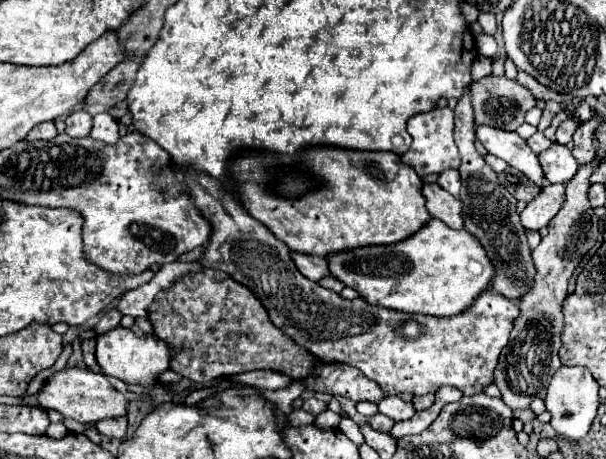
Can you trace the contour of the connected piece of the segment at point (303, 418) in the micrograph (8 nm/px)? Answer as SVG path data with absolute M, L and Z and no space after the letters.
M301 408L298 410L293 410L288 415L288 421L291 426L299 427L312 424L315 421L315 417Z

